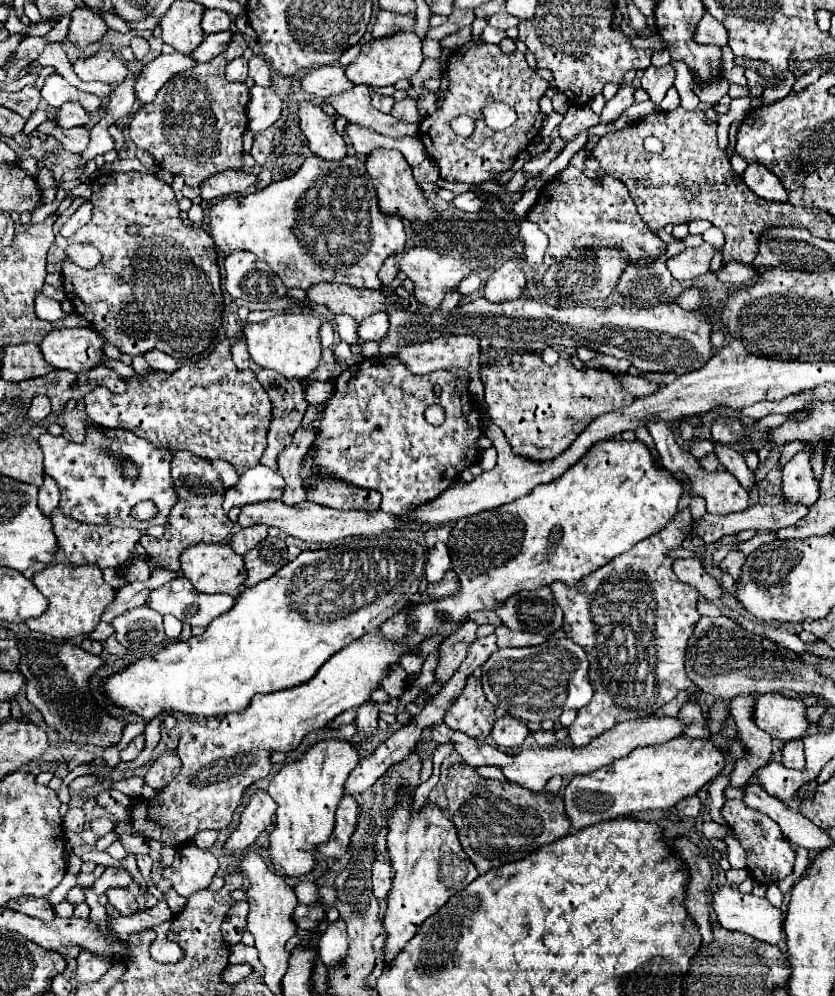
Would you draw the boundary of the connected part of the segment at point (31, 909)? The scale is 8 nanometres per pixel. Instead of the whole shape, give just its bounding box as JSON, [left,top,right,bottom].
[7,895,55,921]

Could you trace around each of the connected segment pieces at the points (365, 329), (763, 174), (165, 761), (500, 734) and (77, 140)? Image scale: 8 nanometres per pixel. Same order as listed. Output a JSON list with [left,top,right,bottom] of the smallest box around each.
[[359,313,389,341],[743,163,787,201],[145,751,181,789],[491,715,531,749],[39,121,89,153]]

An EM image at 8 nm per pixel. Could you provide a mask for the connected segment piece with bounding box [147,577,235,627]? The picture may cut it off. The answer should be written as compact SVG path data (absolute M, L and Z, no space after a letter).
M175 577L173 581L155 589L149 595L147 605L161 615L171 613L181 623L189 623L191 627L207 627L217 615L231 611L235 599L225 593L199 593L185 577Z

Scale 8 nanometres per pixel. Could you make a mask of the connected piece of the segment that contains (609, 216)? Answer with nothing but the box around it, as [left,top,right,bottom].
[527,167,667,265]

